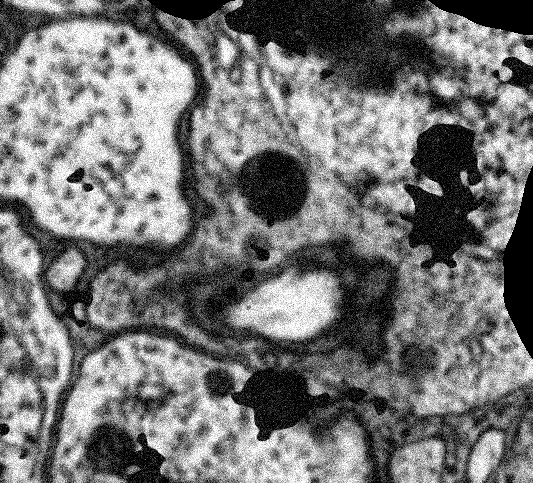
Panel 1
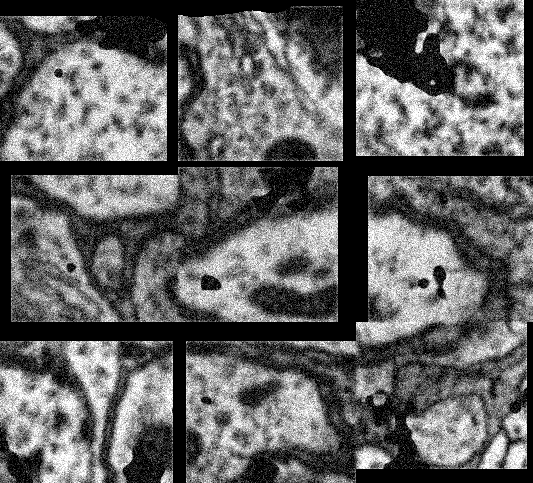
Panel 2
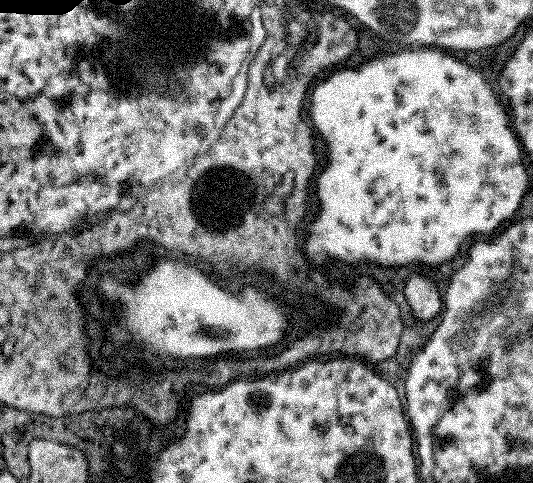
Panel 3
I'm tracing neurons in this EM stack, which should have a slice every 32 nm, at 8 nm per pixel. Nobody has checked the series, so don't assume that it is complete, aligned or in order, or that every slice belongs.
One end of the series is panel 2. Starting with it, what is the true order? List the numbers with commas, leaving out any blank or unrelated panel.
2, 3, 1

